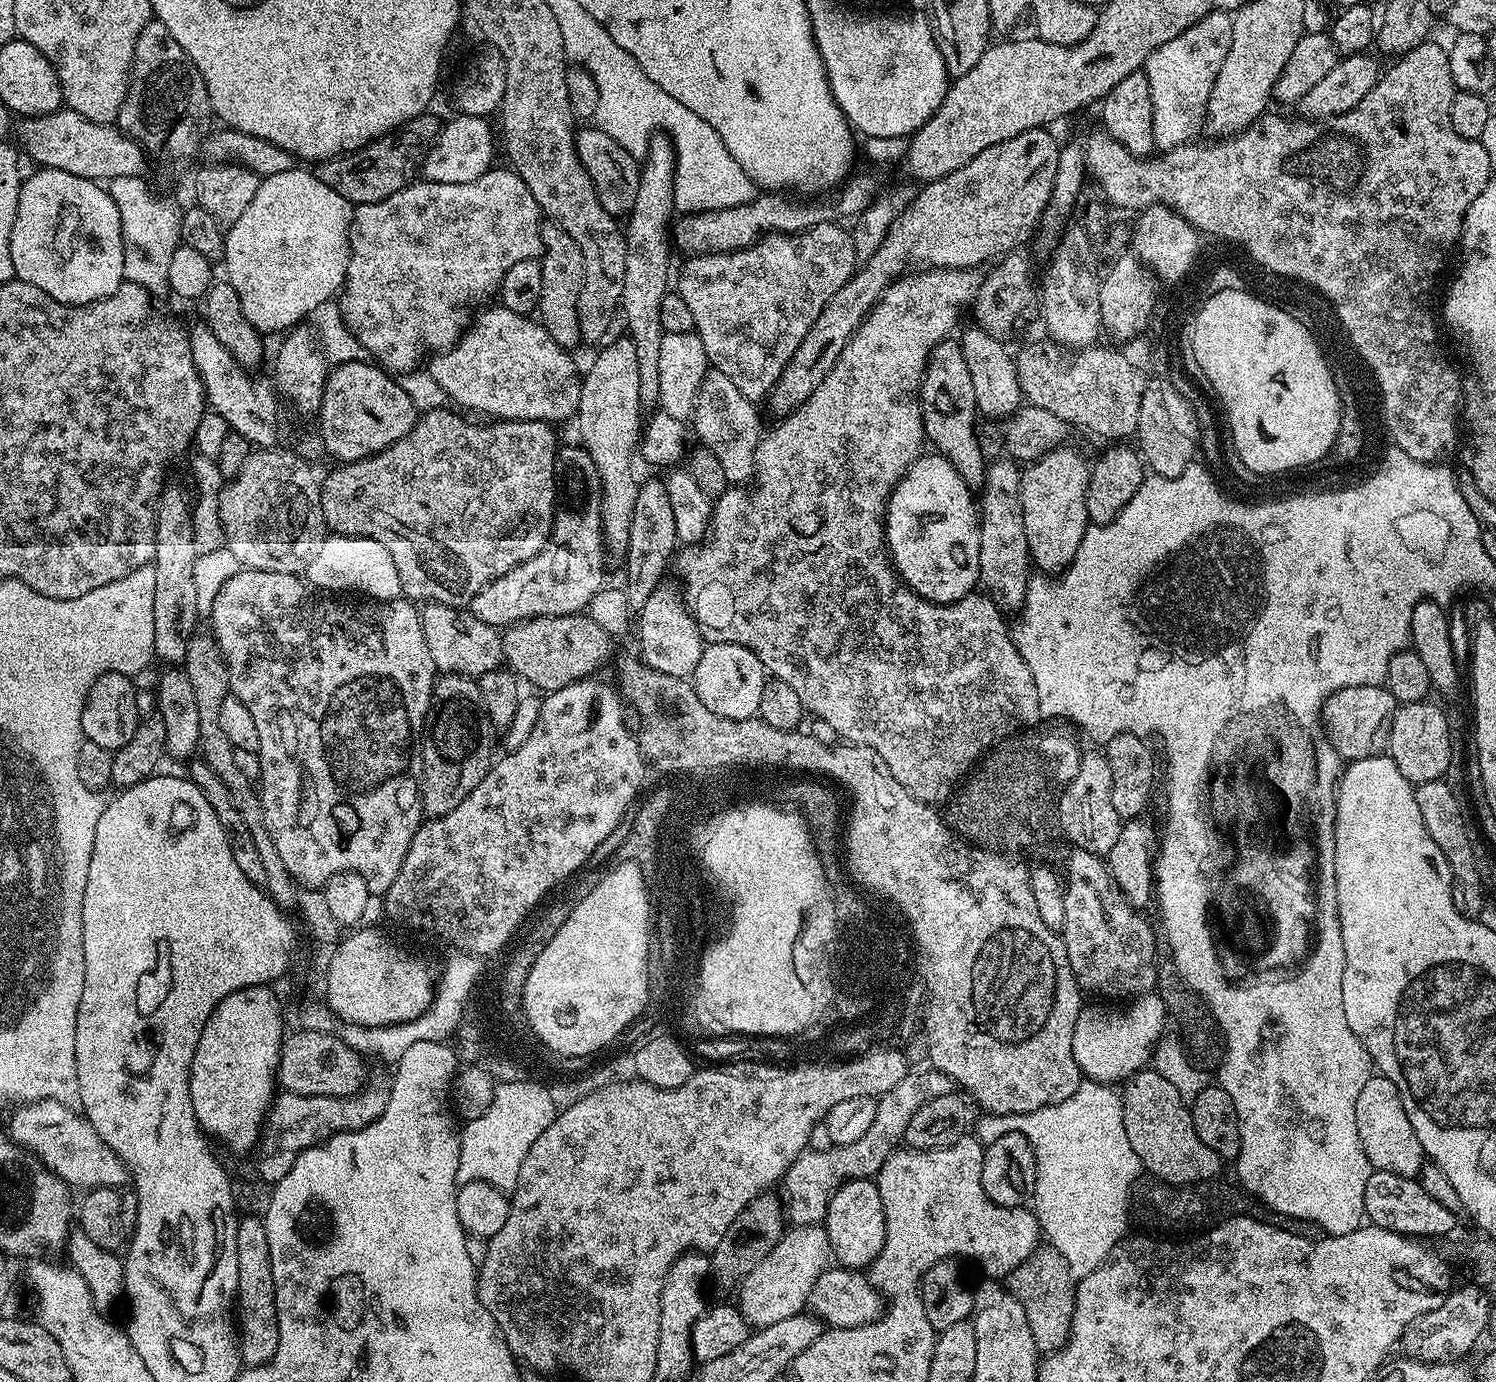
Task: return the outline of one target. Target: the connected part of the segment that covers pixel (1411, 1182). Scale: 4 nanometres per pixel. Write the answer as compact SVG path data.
M1372 1170L1362 1184L1362 1212L1368 1215L1367 1223L1374 1228L1394 1230L1403 1236L1429 1238L1448 1236L1456 1228L1457 1213L1446 1210L1438 1198L1430 1198L1422 1190L1419 1179Z

